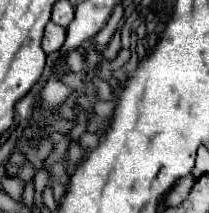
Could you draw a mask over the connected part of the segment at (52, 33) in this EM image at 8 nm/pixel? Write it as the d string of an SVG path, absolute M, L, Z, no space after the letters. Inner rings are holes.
M48 24L46 26L46 34L44 34L44 40L42 40L42 48L46 54L52 54L56 50L60 50L60 46L64 44L66 40L66 30L64 28L58 28L58 24Z

